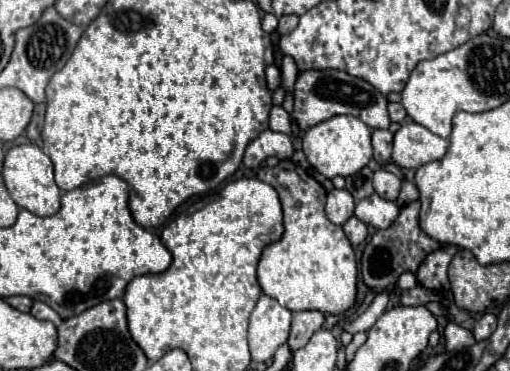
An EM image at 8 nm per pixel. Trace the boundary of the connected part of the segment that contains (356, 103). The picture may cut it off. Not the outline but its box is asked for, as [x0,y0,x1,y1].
[290,69,390,131]

